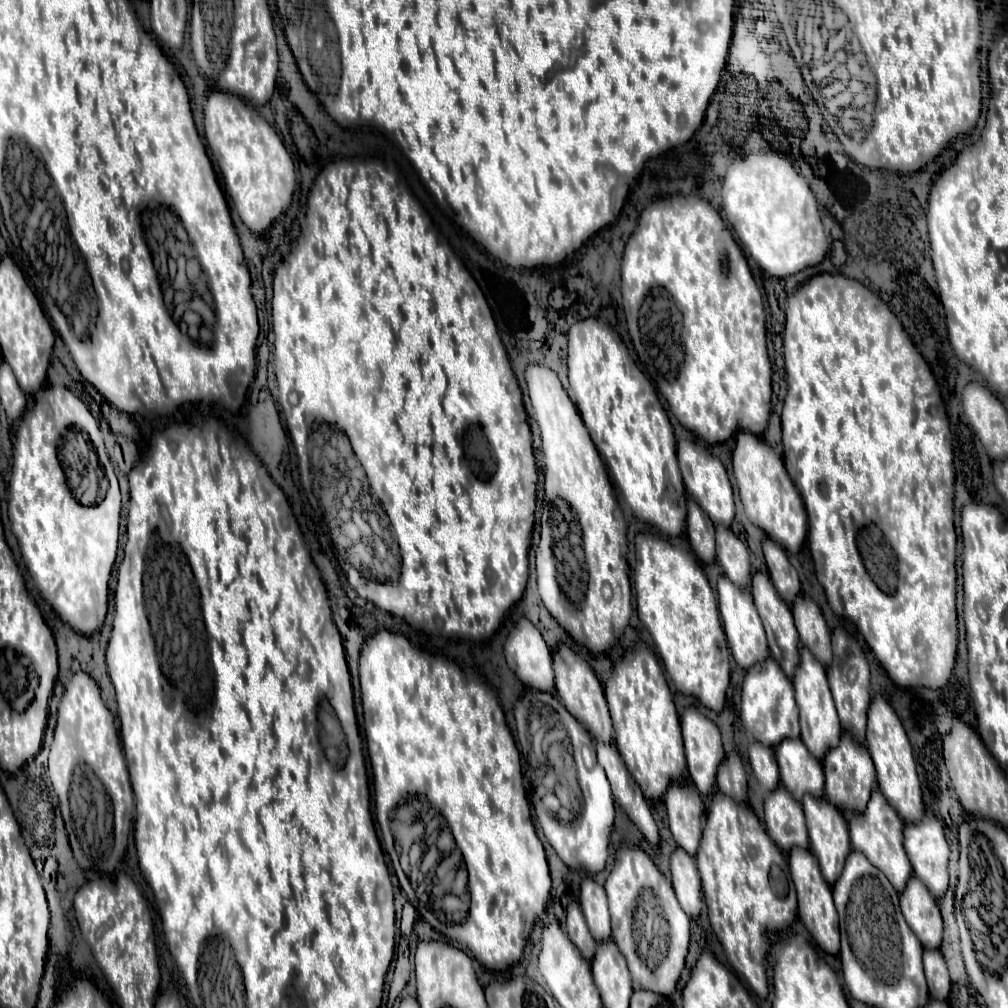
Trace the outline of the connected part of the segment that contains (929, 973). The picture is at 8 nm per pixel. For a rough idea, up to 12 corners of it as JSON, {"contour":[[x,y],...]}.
{"contour":[[938,950],[924,952],[930,998],[946,1000],[950,976]]}

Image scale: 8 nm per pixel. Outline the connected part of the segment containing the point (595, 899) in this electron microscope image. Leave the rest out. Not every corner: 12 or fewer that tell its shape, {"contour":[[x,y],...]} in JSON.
{"contour":[[592,878],[580,884],[580,906],[596,942],[610,938],[608,898]]}

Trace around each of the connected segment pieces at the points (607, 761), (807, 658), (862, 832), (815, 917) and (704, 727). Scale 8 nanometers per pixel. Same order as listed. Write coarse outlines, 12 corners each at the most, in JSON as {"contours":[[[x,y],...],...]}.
{"contours":[[[598,742],[598,764],[614,800],[650,846],[656,822],[614,744]],[[806,648],[792,682],[800,740],[822,760],[842,736],[826,668]],[[872,790],[864,816],[848,820],[854,850],[896,892],[912,874],[904,822]],[[810,850],[788,856],[798,916],[816,944],[836,954],[832,890]],[[686,708],[688,776],[702,798],[714,792],[722,738],[698,708]]]}

